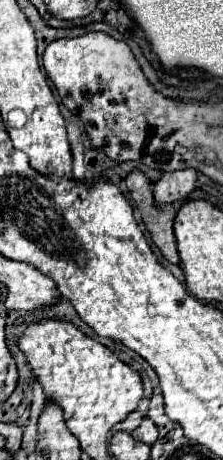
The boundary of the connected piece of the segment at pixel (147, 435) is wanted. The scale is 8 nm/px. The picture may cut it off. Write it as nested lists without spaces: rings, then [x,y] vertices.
[[[143,418],[143,422],[139,424],[139,428],[131,434],[137,442],[145,442],[145,444],[153,444],[157,440],[157,426],[153,424],[151,418]]]

